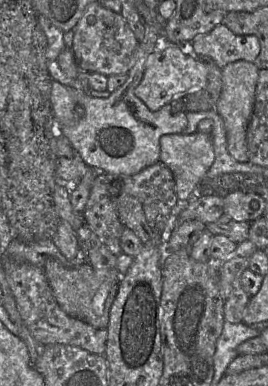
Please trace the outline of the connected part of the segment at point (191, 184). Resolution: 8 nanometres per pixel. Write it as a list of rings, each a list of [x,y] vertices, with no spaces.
[[[194,132],[191,134],[166,134],[160,138],[160,162],[165,164],[173,173],[175,192],[180,203],[188,202],[202,184],[206,174],[214,162],[212,133]]]

